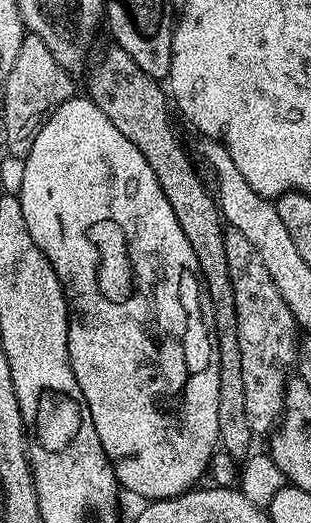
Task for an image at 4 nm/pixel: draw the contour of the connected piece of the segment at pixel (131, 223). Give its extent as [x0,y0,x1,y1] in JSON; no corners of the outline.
[17,98,221,501]

